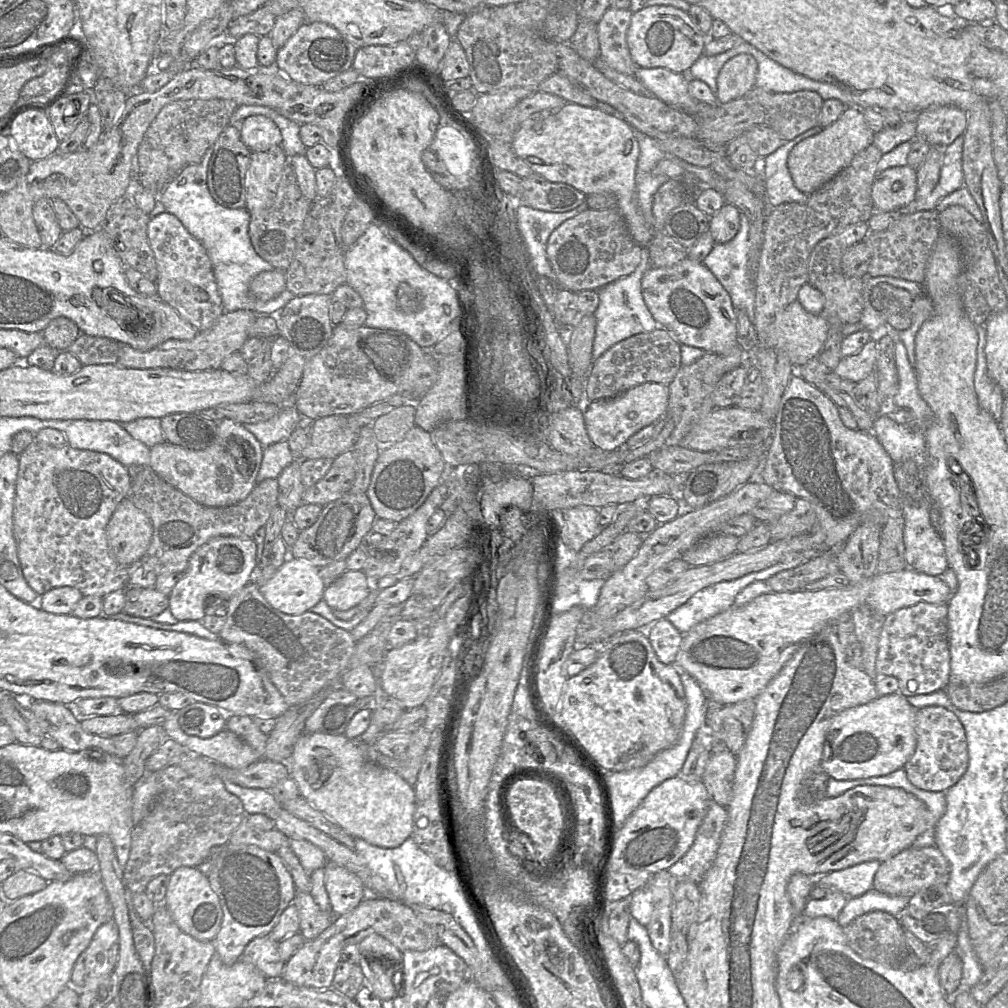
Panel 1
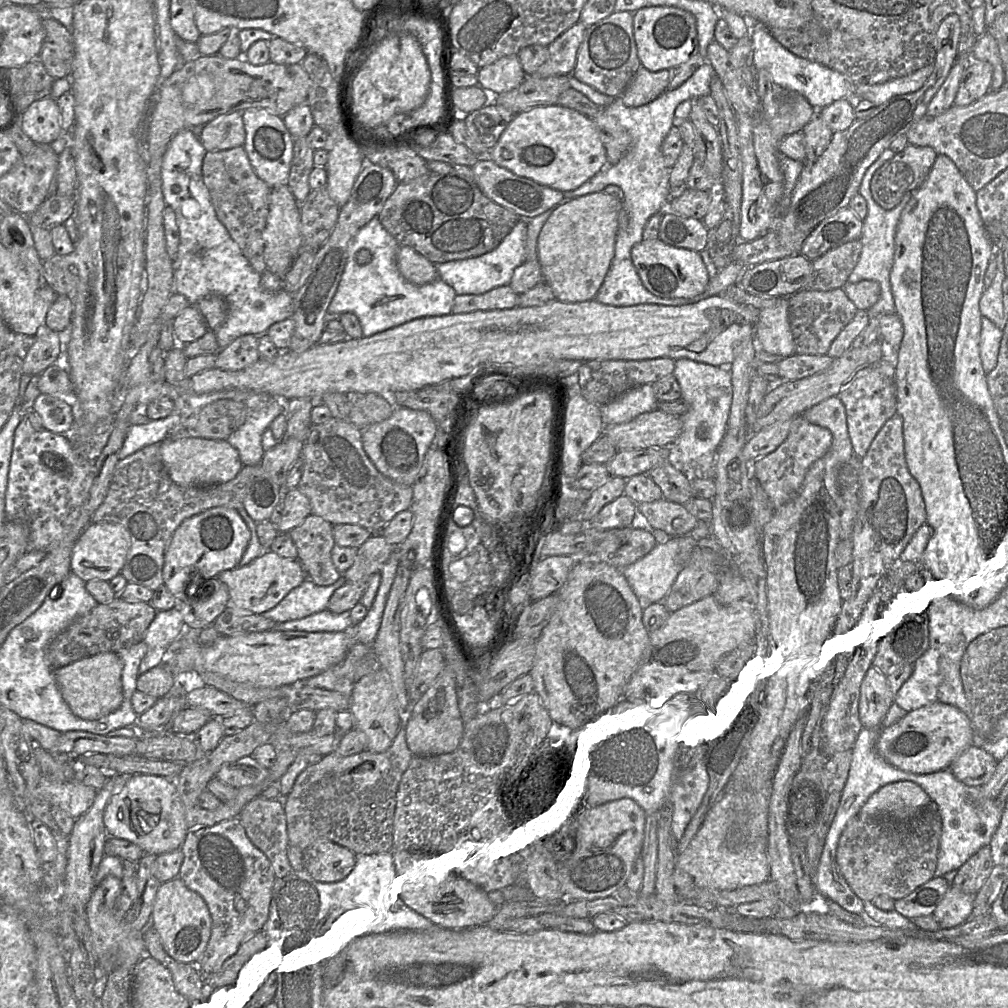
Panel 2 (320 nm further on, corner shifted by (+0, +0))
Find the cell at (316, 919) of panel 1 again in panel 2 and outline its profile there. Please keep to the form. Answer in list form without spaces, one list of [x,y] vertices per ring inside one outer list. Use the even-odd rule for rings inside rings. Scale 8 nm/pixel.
[[[260,794],[248,802],[239,814],[239,821],[244,827],[251,843],[258,848],[270,861],[277,879],[294,877],[287,851],[289,847],[287,819],[285,808],[277,800],[267,800]]]

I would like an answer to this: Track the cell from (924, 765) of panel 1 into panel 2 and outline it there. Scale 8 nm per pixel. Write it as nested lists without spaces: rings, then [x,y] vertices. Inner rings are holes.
[[[972,745],[949,766],[955,778],[968,786],[982,786],[996,771],[998,761],[986,750]]]

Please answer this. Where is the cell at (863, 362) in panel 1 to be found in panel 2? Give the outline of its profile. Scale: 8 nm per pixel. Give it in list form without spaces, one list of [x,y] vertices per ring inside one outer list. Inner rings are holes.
[[[794,353],[777,362],[782,381],[799,380],[822,372],[831,366],[833,358],[824,355]]]

